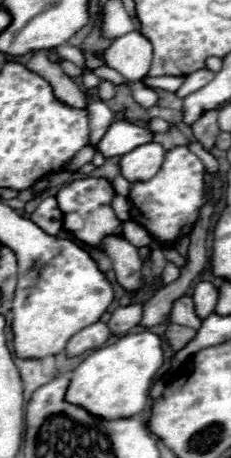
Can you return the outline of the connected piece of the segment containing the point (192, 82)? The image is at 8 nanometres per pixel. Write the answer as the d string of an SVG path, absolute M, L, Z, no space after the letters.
M199 69L199 71L191 73L191 75L185 79L185 83L179 87L177 97L181 97L181 99L183 99L183 97L187 97L189 93L193 93L193 91L197 91L197 89L205 87L213 77L215 77L215 73L213 73L213 71L209 71L209 69Z

